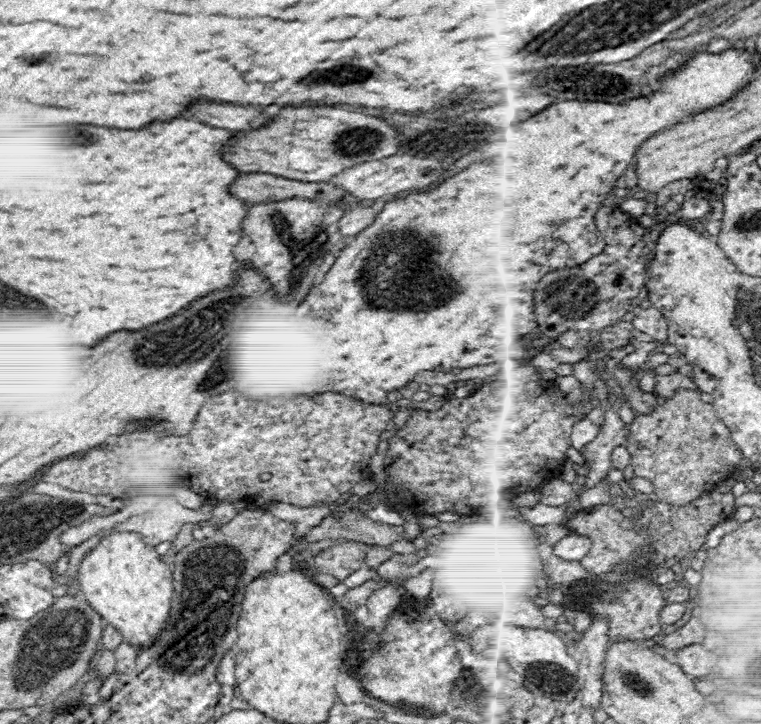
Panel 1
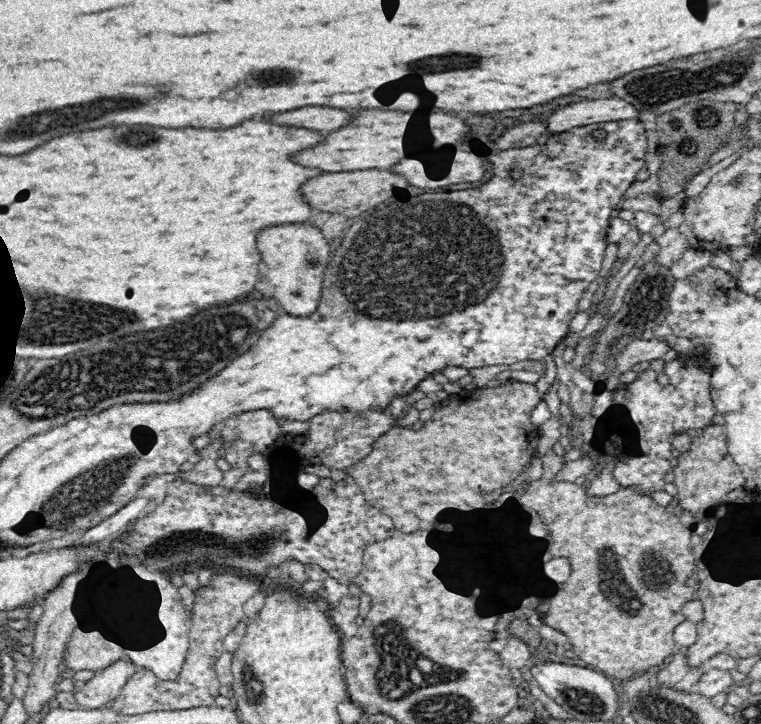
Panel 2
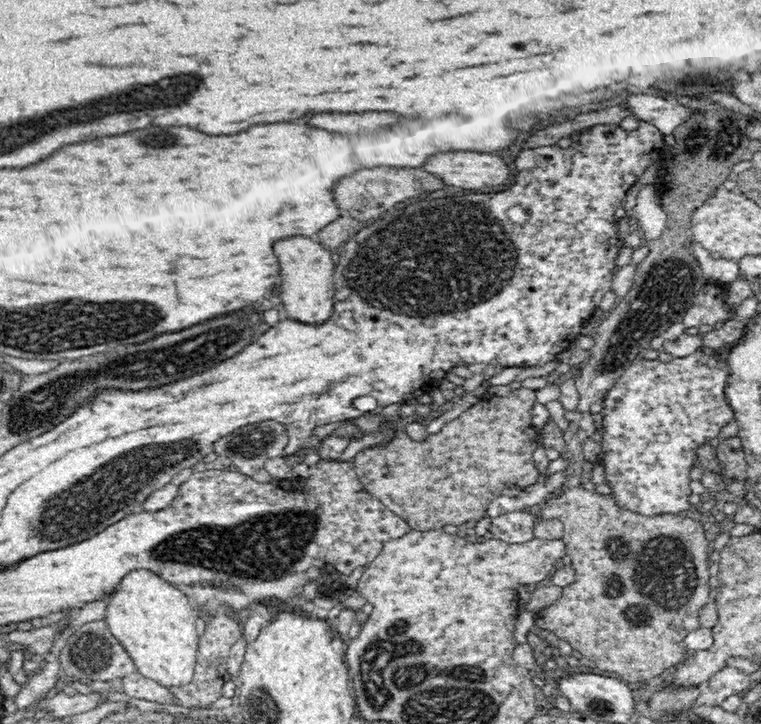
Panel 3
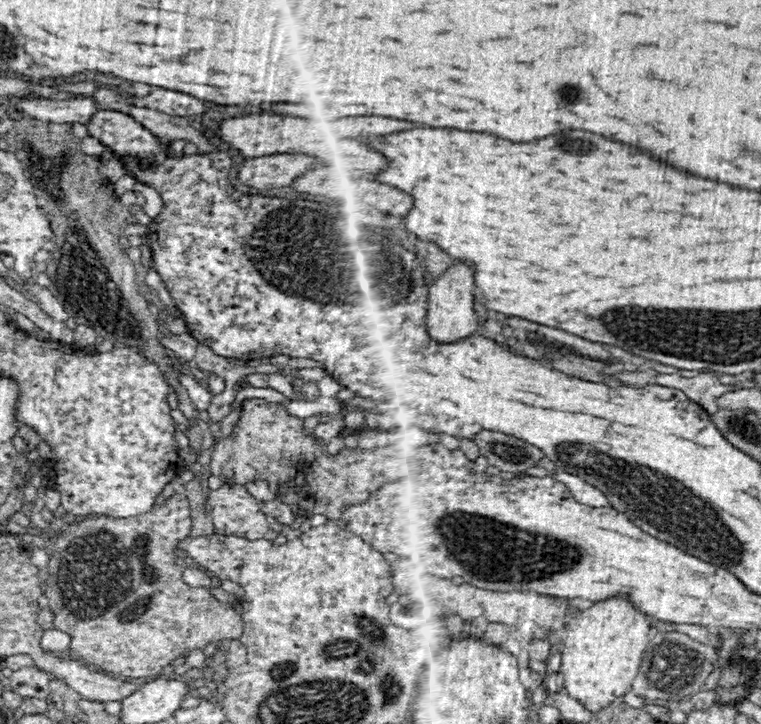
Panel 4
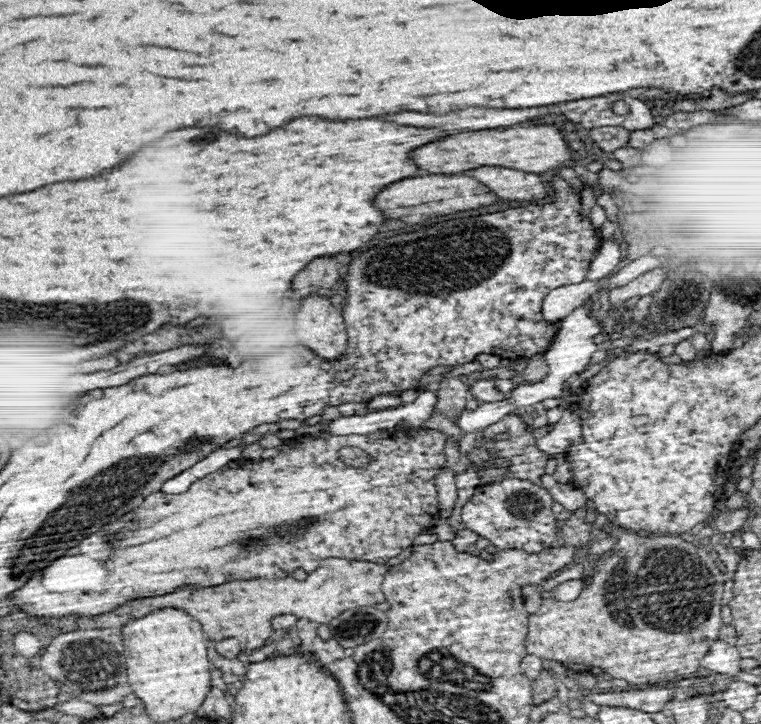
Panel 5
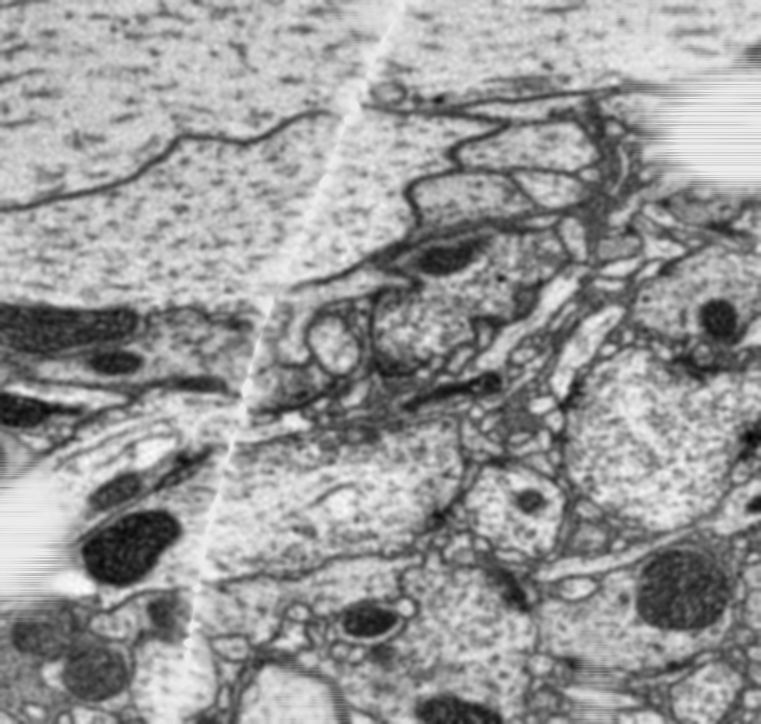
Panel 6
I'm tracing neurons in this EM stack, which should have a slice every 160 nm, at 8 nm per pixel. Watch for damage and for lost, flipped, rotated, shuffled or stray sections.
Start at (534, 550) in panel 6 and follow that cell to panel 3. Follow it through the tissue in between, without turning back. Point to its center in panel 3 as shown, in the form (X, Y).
(517, 527)

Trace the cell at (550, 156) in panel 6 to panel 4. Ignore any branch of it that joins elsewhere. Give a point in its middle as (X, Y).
(258, 136)

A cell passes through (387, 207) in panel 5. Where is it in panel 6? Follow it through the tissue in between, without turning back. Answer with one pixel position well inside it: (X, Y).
(448, 199)

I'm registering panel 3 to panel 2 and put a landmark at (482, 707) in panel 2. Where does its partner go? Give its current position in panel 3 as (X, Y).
(488, 705)

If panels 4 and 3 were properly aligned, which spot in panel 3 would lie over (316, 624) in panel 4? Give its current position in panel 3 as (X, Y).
(449, 628)

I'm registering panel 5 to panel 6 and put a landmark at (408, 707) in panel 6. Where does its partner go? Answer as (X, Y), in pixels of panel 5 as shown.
(406, 713)

